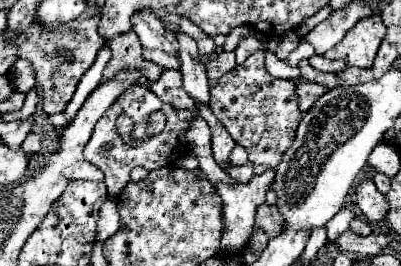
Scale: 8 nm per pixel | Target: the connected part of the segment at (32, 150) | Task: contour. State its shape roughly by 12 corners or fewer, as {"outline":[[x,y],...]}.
{"outline":[[30,132],[22,142],[26,154],[36,154],[41,148],[38,134]]}

